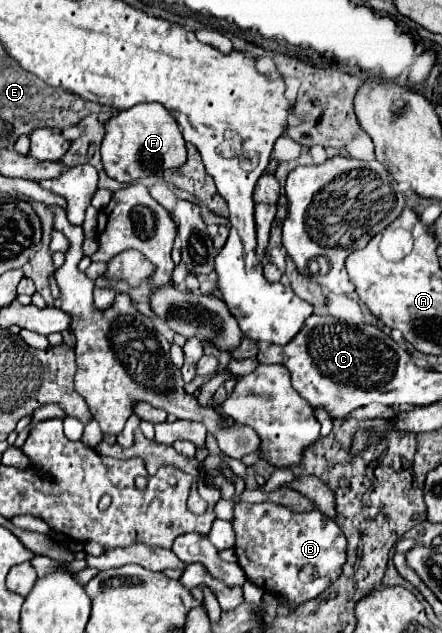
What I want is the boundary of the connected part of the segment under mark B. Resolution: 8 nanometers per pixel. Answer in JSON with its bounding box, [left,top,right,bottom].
[233,502,347,604]

